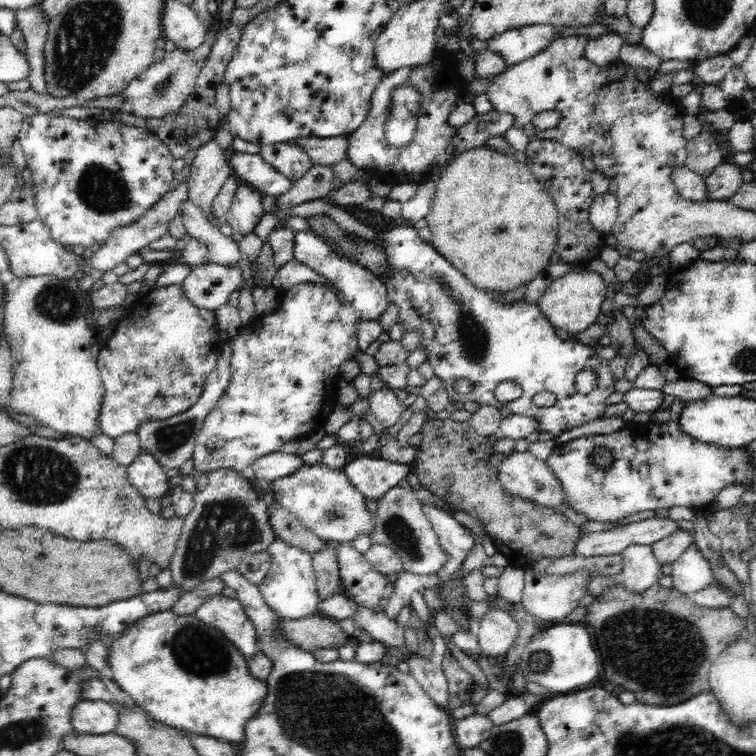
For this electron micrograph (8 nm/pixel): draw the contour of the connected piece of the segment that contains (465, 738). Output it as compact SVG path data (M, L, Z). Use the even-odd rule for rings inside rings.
M473 713L458 719L453 733L459 747L474 748L488 738L492 727L493 722L486 715Z

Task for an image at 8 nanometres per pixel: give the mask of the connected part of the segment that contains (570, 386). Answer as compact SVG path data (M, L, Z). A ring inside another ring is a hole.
M401 219L391 220L387 230L376 231L384 241L378 245L388 259L388 274L380 276L386 285L388 302L393 302L398 307L398 320L404 323L406 333L415 329L422 331L420 346L426 350L427 358L433 366L434 374L444 381L444 386L449 394L449 402L460 406L471 400L478 404L487 404L500 409L506 404L495 397L495 390L500 382L512 381L520 384L522 396L509 405L514 413L534 415L537 419L537 431L550 432L552 436L559 436L563 432L599 420L606 410L606 398L614 394L616 379L609 367L609 360L602 358L595 347L583 344L571 336L560 335L555 327L546 320L538 304L528 304L525 297L511 303L498 301L504 292L493 290L480 290L470 280L466 280L451 262L448 262L432 244L426 243L418 235L418 229ZM591 368L598 377L597 387L588 394L576 391L576 374ZM465 378L472 383L472 390L462 394L454 389L458 380ZM542 391L552 392L556 395L556 402L552 408L542 410L534 406L532 399Z

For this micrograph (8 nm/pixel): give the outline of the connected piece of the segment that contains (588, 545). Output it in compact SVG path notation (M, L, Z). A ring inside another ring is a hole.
M654 515L653 518L638 520L622 527L586 533L578 540L572 556L590 558L590 556L618 555L630 545L652 545L679 528L677 522L672 521L670 517L659 518Z

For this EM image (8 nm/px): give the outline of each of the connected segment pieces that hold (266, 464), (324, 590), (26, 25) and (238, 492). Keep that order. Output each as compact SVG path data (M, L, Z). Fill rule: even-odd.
M277 450L255 460L251 467L256 479L260 482L271 482L283 476L288 476L291 472L298 470L302 464L305 463L300 455L296 453L284 454Z
M328 541L324 550L314 553L313 570L316 575L318 595L320 600L336 594L340 588L339 565L337 562L338 542Z
M42 5L31 6L15 11L17 25L24 35L27 50L26 57L30 63L28 82L31 89L40 95L48 95L45 78L44 47L48 34L48 17L42 13Z
M216 469L198 478L191 513L185 516L176 551L169 563L172 582L188 592L201 582L237 570L244 556L266 552L275 540L268 520L269 504L262 493L250 485L241 471Z

